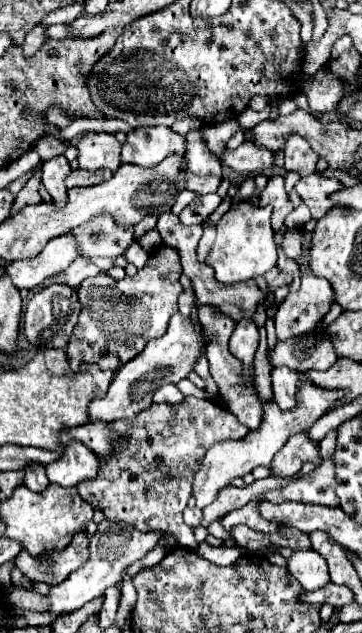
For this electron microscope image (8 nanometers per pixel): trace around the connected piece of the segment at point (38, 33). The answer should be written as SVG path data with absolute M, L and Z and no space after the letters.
M34 27L34 29L26 35L26 39L24 39L24 43L22 43L20 47L22 47L22 53L24 53L26 57L32 57L32 55L40 49L42 43L44 43L44 29L42 29L42 27Z

